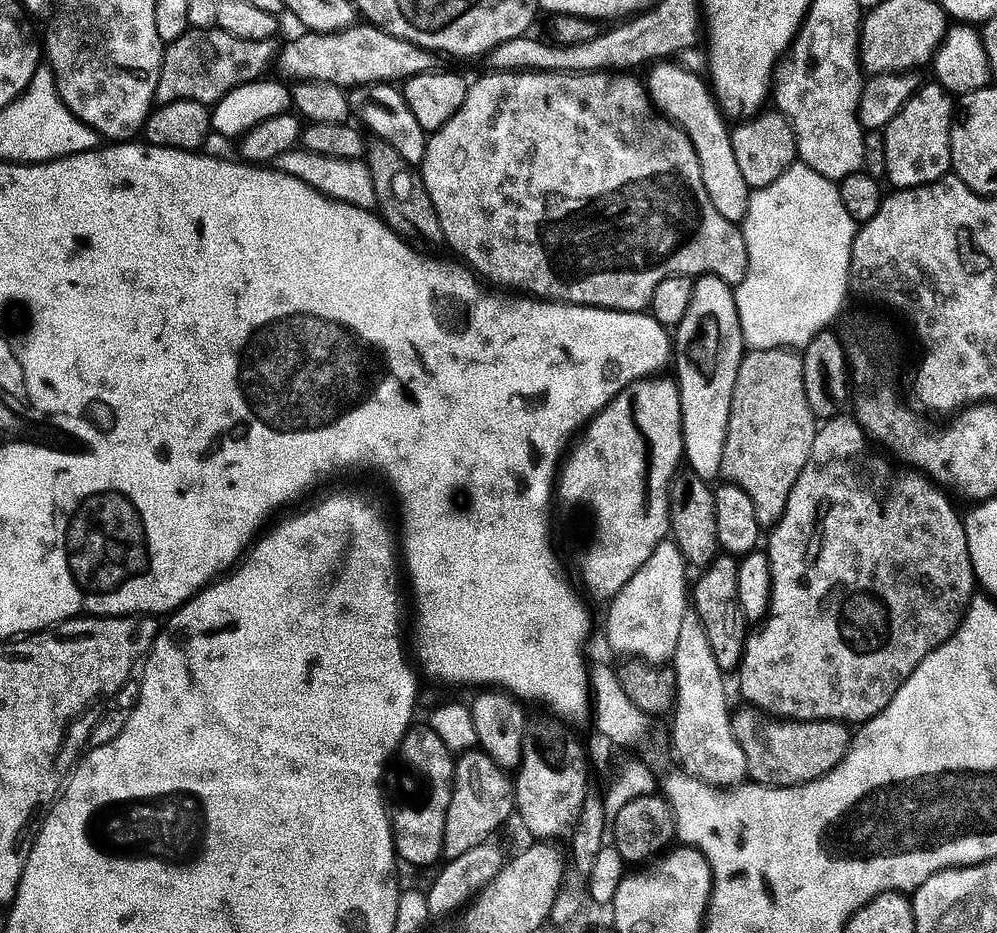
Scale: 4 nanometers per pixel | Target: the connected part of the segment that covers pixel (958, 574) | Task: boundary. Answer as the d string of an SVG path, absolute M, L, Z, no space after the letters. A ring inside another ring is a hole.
M841 414L832 419L825 419L823 423L819 425L819 432L814 438L814 446L810 452L809 461L806 463L806 468L802 470L801 477L798 478L793 493L790 494L790 500L786 505L786 512L782 514L781 520L771 529L770 535L772 535L772 537L770 537L769 540L767 537L766 540L766 551L770 558L770 570L772 571L772 607L768 609L767 616L764 617L758 630L756 630L760 632L753 631L751 635L749 635L745 646L744 660L738 669L738 676L740 676L740 692L744 695L743 703L753 708L759 708L761 712L773 718L783 718L786 720L834 720L843 722L849 726L863 726L867 724L869 720L873 720L878 714L882 714L882 710L886 710L886 706L890 706L890 702L898 694L901 686L910 678L910 674L914 674L914 670L918 670L918 666L922 666L922 662L926 662L926 658L930 658L930 654L934 654L934 650L942 647L942 645L958 631L960 625L964 623L965 616L968 615L968 606L972 603L974 593L978 588L976 575L974 574L974 566L970 558L970 546L966 538L964 522L961 513L956 513L955 506L948 501L949 493L933 483L929 477L915 470L909 470L904 466L895 468L895 466L887 460L887 458L889 459L887 455L884 455L885 457L879 456L879 454L875 452L877 449L874 447L873 441L870 439L868 433L864 431L859 420L853 418L851 415L848 416L847 414Z

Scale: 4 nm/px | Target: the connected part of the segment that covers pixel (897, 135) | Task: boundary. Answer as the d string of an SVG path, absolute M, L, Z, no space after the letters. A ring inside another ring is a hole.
M931 82L931 84L925 83L921 86L917 92L910 98L909 101L905 102L902 106L901 112L888 124L888 127L883 130L885 138L886 148L886 170L888 175L886 177L887 183L892 183L891 186L896 190L903 190L905 188L921 188L927 184L933 184L938 182L943 176L949 175L952 172L952 155L950 154L950 134L952 133L952 121L954 119L954 96L951 92L943 87L940 83Z

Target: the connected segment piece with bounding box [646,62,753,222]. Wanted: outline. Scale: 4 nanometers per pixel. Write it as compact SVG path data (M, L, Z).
M676 62L657 63L649 72L652 73L646 79L646 87L652 103L690 138L702 166L702 182L706 182L710 202L714 202L722 218L744 221L750 210L753 189L749 188L746 178L742 178L742 169L734 155L729 121L721 112L709 85L705 81L703 84L694 73L679 68Z

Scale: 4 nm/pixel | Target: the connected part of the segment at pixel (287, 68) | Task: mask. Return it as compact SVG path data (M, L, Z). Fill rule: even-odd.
M357 22L341 32L308 32L281 47L278 52L279 75L292 82L317 80L345 90L385 82L407 82L412 77L431 73L437 66L433 53L405 40L399 40L375 24Z

